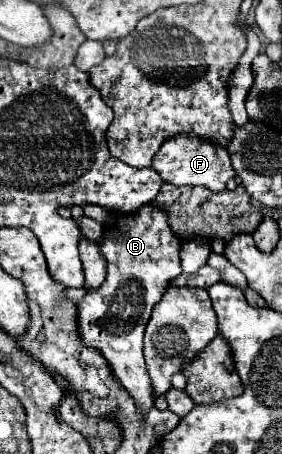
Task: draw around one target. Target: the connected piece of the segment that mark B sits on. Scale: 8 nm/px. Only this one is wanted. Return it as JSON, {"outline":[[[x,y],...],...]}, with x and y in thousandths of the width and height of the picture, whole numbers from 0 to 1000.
{"outline":[[[532,447],[496,456],[482,469],[390,465],[383,487],[369,491],[369,531],[355,535],[383,575],[376,619],[348,641],[305,645],[277,672],[270,698],[284,747],[298,747],[298,760],[348,769],[376,795],[390,795],[404,826],[475,879],[504,919],[525,914],[525,901],[539,901],[553,883],[504,782],[511,720],[532,703],[539,676],[589,641],[596,619],[645,601],[638,540],[638,526],[589,491],[589,474]]]}

